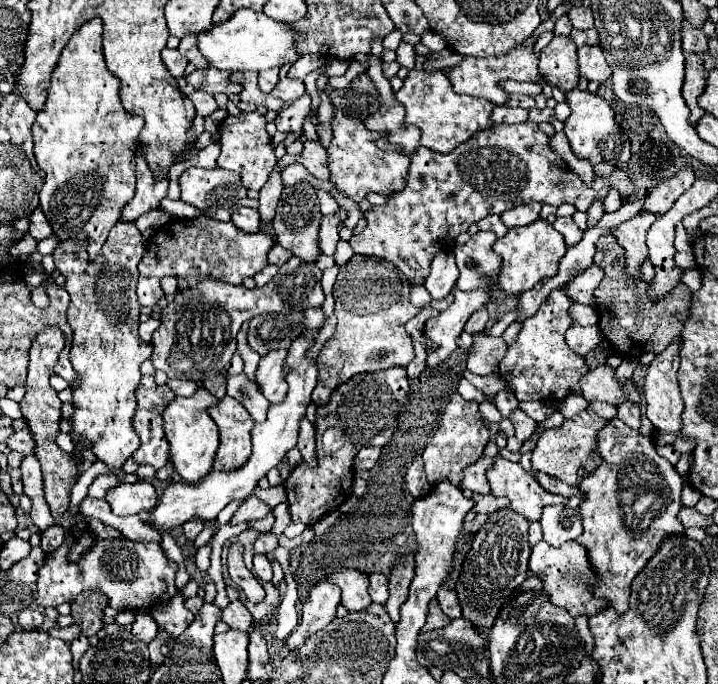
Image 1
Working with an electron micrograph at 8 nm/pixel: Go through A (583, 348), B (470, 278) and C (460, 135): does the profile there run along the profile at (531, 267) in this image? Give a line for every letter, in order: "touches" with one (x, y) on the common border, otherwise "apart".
A: apart
B: touches (500, 261)
C: apart

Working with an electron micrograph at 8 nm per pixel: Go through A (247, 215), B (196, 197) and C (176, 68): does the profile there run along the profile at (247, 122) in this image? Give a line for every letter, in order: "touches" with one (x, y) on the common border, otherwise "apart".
A: apart
B: touches (235, 172)
C: apart

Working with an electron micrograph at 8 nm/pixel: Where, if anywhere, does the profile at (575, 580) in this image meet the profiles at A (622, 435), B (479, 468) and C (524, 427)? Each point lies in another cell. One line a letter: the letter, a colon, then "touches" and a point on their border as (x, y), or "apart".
A: touches (593, 572)
B: apart
C: apart

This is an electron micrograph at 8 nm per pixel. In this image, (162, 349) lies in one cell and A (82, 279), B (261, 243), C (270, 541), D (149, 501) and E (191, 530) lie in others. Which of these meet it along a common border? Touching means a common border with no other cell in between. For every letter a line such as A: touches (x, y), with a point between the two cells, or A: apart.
A: touches (152, 349)
B: touches (216, 279)
C: apart
D: apart
E: apart

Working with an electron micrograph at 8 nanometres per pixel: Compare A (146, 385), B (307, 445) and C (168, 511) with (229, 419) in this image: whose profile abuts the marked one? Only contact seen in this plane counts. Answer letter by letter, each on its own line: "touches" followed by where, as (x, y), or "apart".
A: apart
B: apart
C: touches (246, 458)

